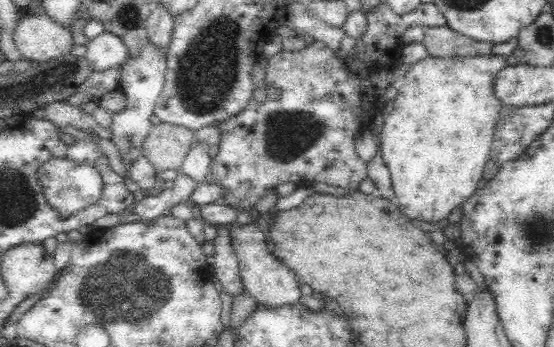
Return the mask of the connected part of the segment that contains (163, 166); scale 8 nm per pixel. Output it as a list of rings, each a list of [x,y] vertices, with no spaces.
[[[154,120],[142,144],[143,155],[157,172],[178,171],[186,160],[194,136],[192,129]]]

